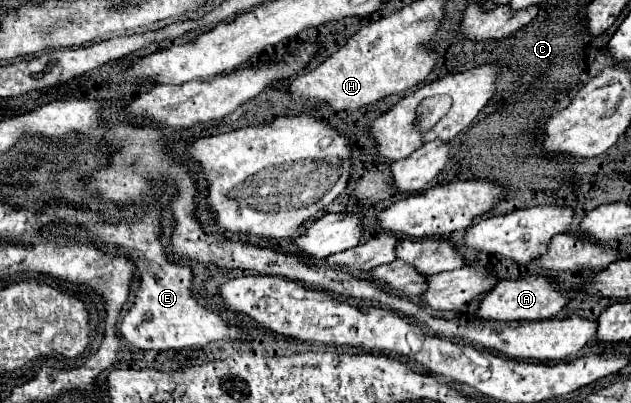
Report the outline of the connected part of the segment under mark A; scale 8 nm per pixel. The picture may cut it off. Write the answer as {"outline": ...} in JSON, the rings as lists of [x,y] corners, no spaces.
{"outline":[[[525,277],[515,281],[499,281],[493,291],[489,291],[477,311],[475,319],[481,321],[503,321],[503,323],[523,323],[523,321],[537,321],[537,319],[549,319],[555,317],[561,307],[569,301],[569,295],[559,285],[551,283],[547,277]]]}

